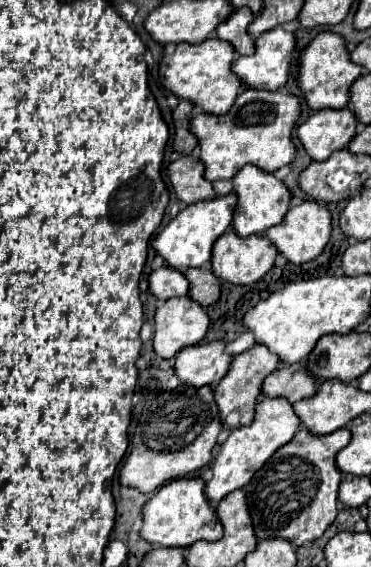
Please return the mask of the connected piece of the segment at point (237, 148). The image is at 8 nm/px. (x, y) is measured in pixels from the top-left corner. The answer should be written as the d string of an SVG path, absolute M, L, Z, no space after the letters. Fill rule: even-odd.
M245 88L233 108L223 114L199 112L191 120L191 130L199 138L199 158L205 164L205 178L209 182L233 178L245 164L255 164L265 172L275 172L295 160L297 148L293 144L293 128L301 116L301 100L289 92L269 92Z

